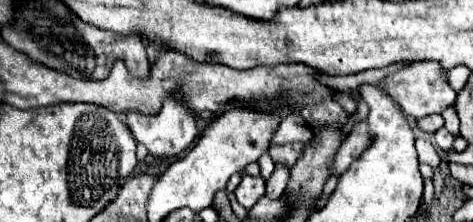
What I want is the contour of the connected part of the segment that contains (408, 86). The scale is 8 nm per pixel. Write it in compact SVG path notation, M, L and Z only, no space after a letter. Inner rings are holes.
M414 62L412 66L384 78L380 84L386 86L386 90L392 94L392 98L396 98L396 102L408 116L422 118L430 114L442 114L446 108L454 104L456 92L446 80L448 78L444 76L444 68L438 62Z

